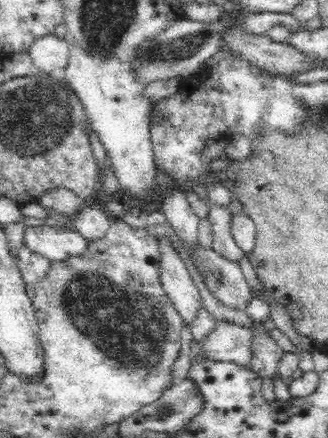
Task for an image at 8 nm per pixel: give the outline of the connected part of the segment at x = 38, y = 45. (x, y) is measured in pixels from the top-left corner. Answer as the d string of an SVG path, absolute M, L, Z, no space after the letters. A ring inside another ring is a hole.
M55 33L35 39L27 50L34 65L34 73L45 72L58 79L66 76L69 47L64 38Z

